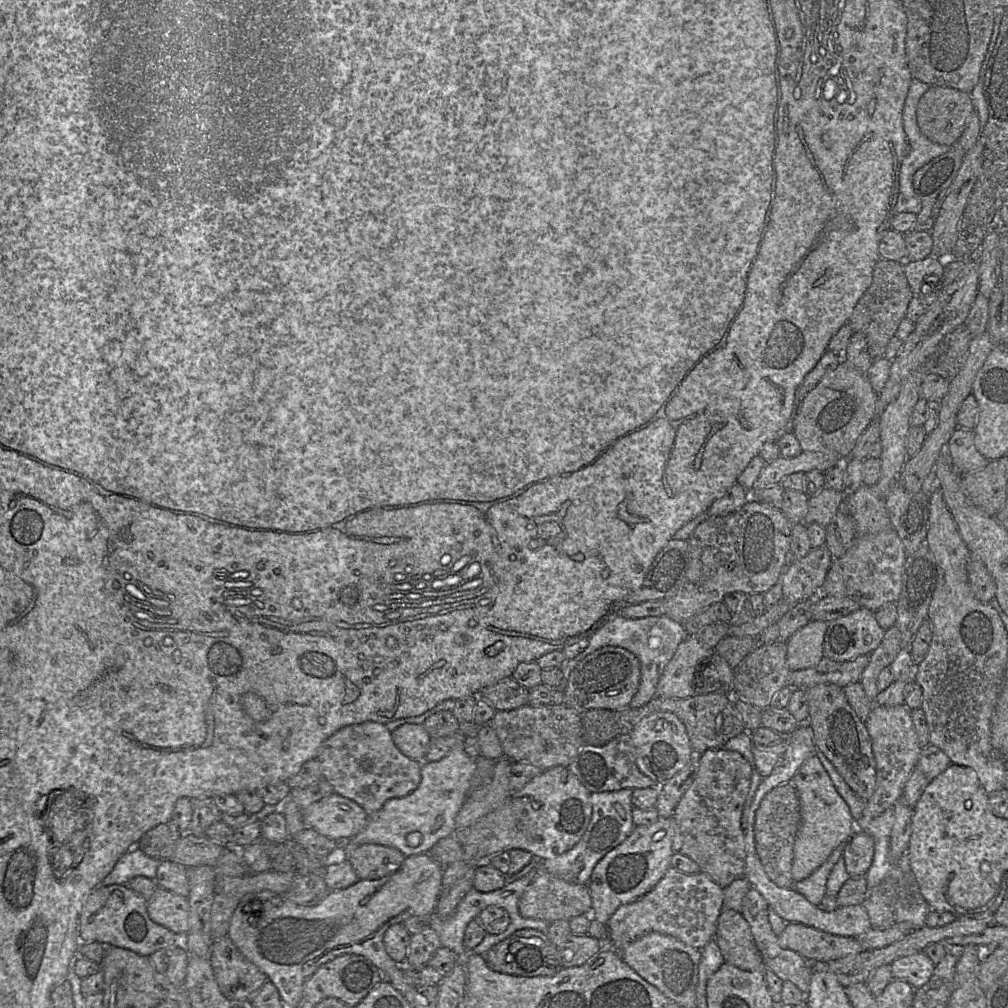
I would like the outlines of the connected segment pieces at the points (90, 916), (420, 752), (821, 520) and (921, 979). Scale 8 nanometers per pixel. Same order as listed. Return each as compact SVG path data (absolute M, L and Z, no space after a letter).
M112 884L98 886L90 893L80 916L80 941L96 941L150 956L157 950L176 946L181 942L181 937L154 922L148 913L147 900L127 884Z
M406 722L391 732L398 749L407 757L425 761L431 736L423 724Z
M824 487L816 495L809 497L808 509L804 517L804 524L817 523L828 526L836 513L843 507L845 493Z
M923 951L899 957L890 966L893 979L903 980L914 989L926 984L935 968L934 963Z

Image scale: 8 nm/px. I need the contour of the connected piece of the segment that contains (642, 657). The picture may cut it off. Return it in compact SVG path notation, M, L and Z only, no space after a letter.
M614 615L606 619L588 638L587 647L576 657L566 659L560 666L563 674L563 683L567 680L571 670L588 654L607 646L622 647L633 653L640 661L641 679L638 690L628 707L638 708L656 696L659 679L679 644L688 637L683 624L670 619L666 615L644 618L625 618Z

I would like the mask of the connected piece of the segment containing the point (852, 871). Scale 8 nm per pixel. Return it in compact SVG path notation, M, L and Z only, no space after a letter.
M856 830L844 844L842 858L850 876L865 875L874 855L874 839L869 834Z

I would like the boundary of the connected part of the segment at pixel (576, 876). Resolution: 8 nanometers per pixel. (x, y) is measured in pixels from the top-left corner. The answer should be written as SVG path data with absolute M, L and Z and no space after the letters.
M622 788L590 793L591 818L580 840L571 849L554 858L539 860L538 867L543 867L565 881L587 885L595 865L619 845L635 826L632 819L632 792L633 789Z

